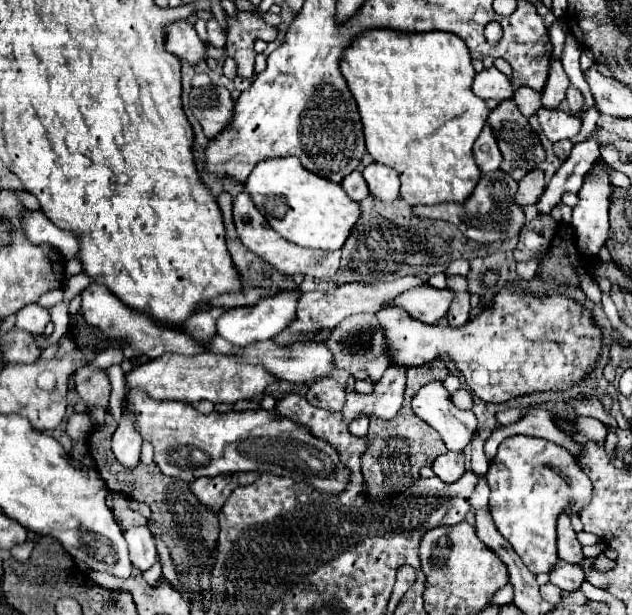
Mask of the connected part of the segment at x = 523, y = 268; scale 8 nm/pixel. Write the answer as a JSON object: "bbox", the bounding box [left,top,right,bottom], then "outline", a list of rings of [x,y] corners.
{"bbox":[517,251,545,281],"outline":[[[545,251],[539,255],[539,259],[535,259],[531,263],[517,263],[517,277],[519,279],[525,279],[525,281],[533,279],[535,273],[537,273],[537,263],[543,259],[543,255],[545,255]]]}

